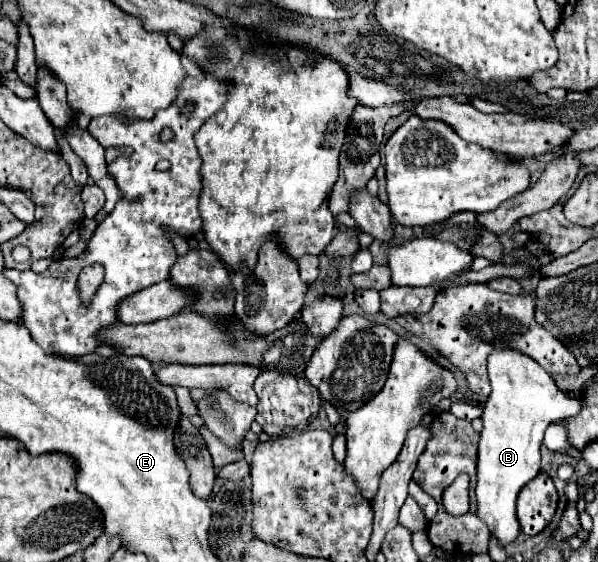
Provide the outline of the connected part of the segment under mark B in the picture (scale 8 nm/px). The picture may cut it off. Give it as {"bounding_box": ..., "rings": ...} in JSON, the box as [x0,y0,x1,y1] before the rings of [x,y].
{"bounding_box":[477,348,579,546],"rings":[[[511,348],[493,350],[487,358],[489,366],[489,380],[491,380],[491,394],[483,408],[483,432],[479,438],[479,464],[477,464],[477,506],[479,506],[479,518],[485,520],[487,528],[499,538],[499,542],[505,546],[507,542],[513,542],[519,534],[519,522],[515,514],[515,502],[519,490],[529,484],[539,474],[539,448],[543,442],[543,434],[547,426],[553,420],[561,420],[563,416],[575,416],[579,412],[579,400],[561,392],[553,378],[527,354]]]}

